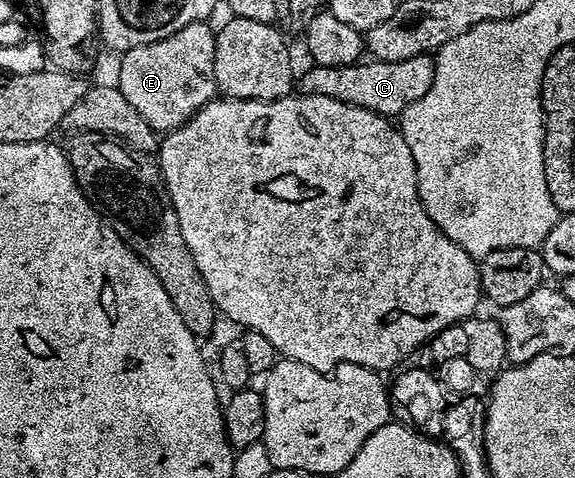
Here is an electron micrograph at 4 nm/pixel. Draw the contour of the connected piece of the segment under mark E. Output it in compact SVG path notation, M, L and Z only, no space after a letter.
M207 21L186 24L166 40L142 44L119 55L122 96L134 104L142 120L157 132L176 130L190 120L208 102L217 97L214 80L214 44L216 35Z

